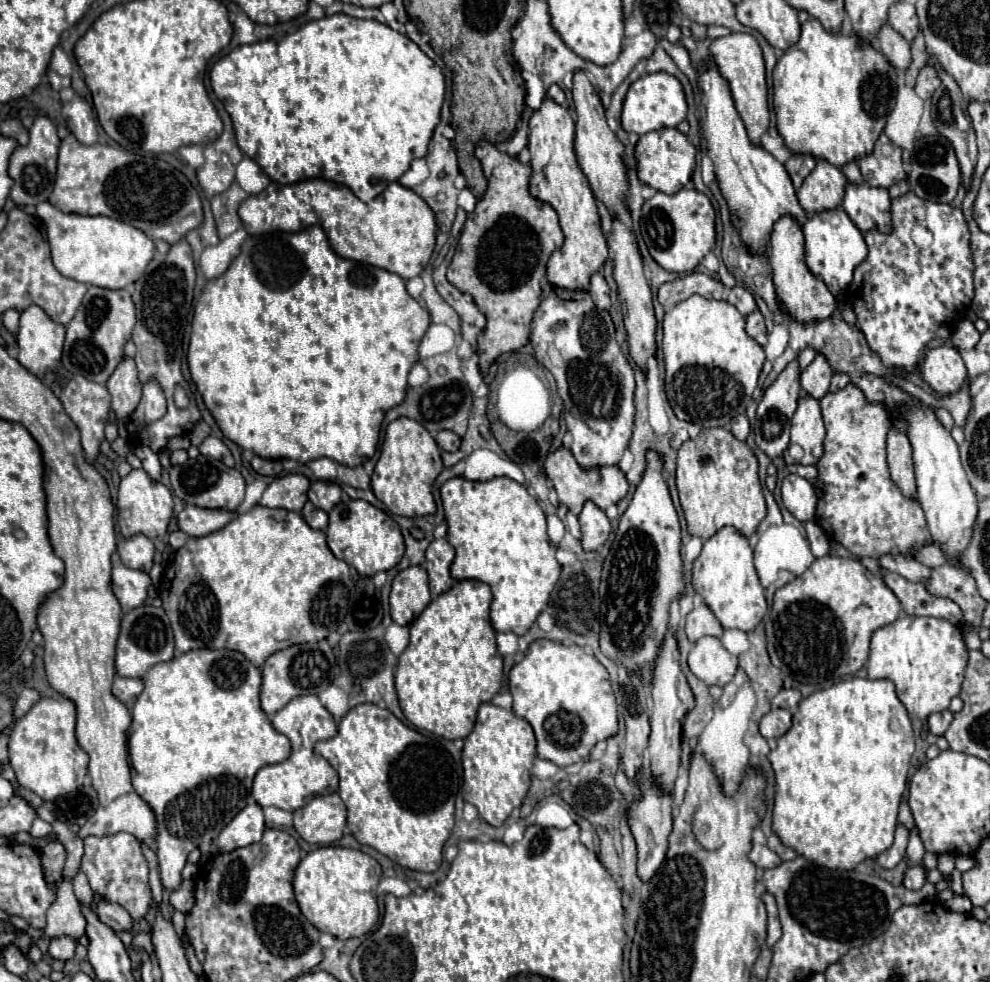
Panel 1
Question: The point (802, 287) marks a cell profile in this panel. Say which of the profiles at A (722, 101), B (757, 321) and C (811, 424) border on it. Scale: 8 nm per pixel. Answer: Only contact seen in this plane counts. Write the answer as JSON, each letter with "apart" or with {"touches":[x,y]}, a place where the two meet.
{"A":{"touches":[777,220]},"B":"apart","C":"apart"}

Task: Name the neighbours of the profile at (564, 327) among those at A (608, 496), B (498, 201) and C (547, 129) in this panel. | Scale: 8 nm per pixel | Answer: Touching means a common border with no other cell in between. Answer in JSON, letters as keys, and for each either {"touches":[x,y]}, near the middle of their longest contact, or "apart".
{"A":{"touches":[589,469]},"B":{"touches":[532,318]},"C":{"touches":[569,288]}}

